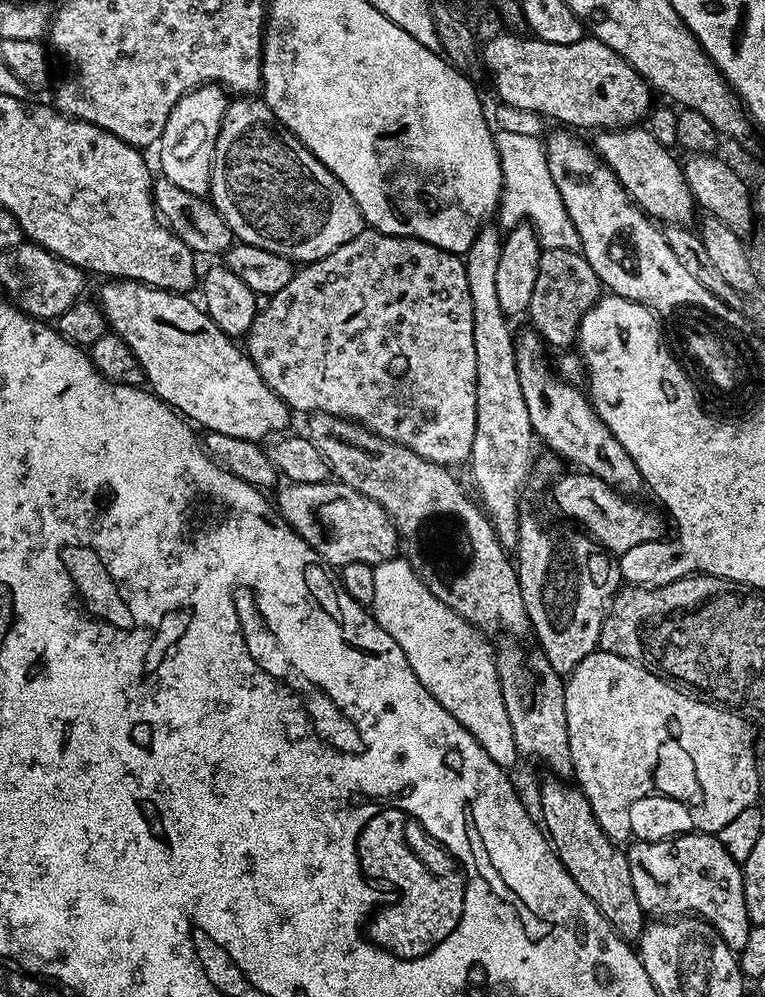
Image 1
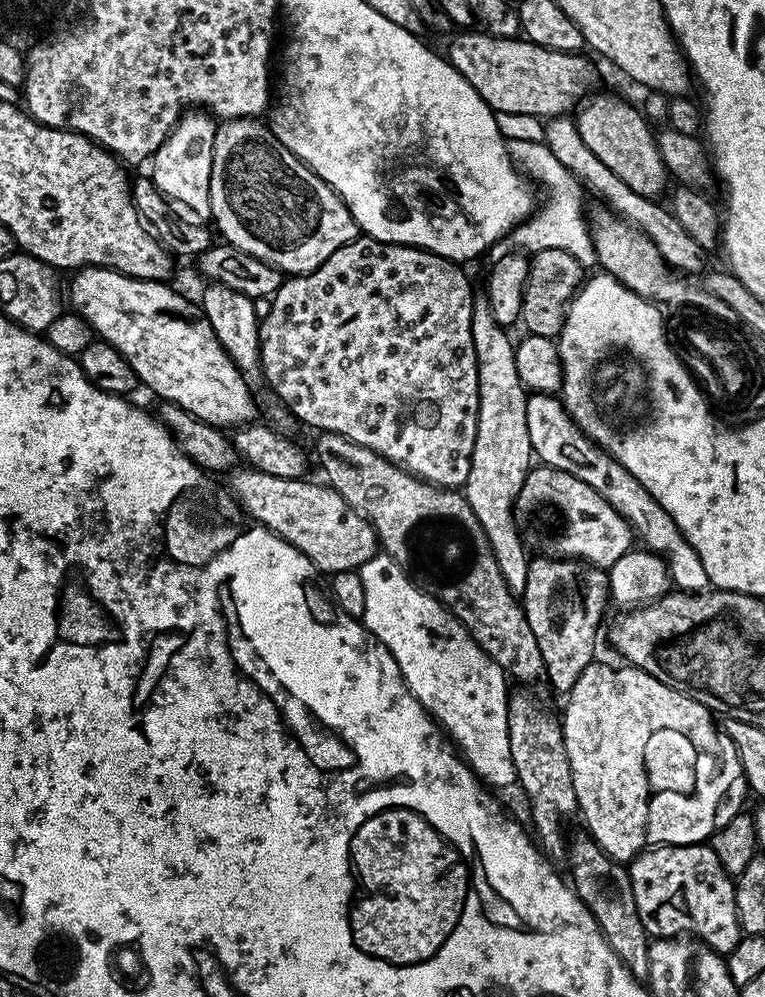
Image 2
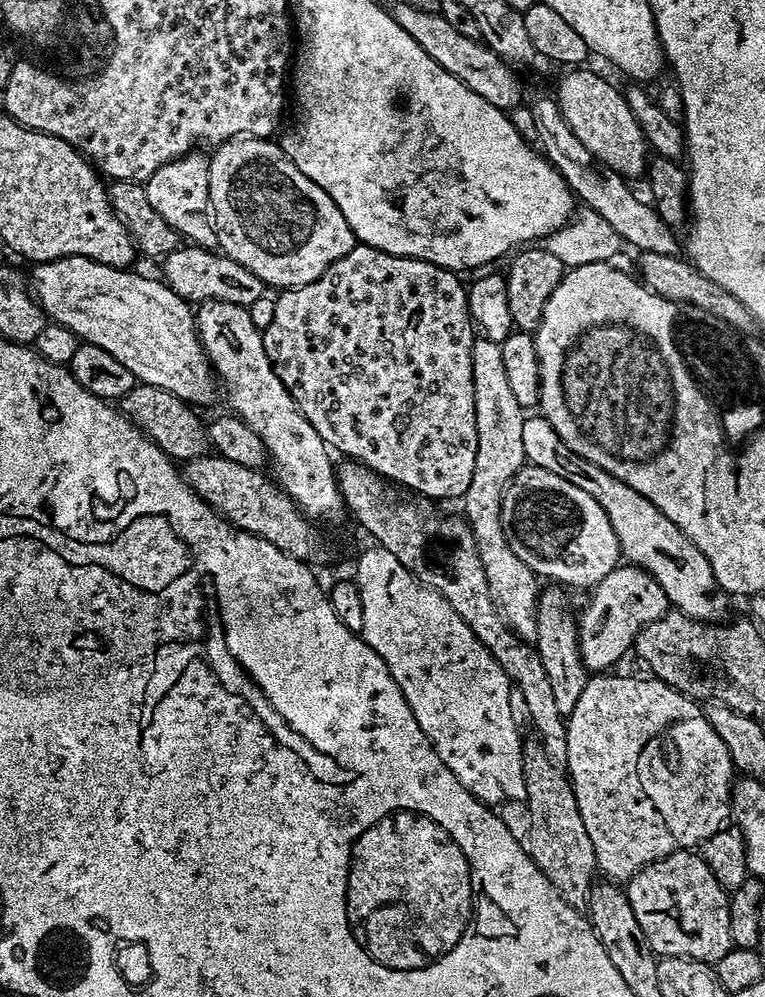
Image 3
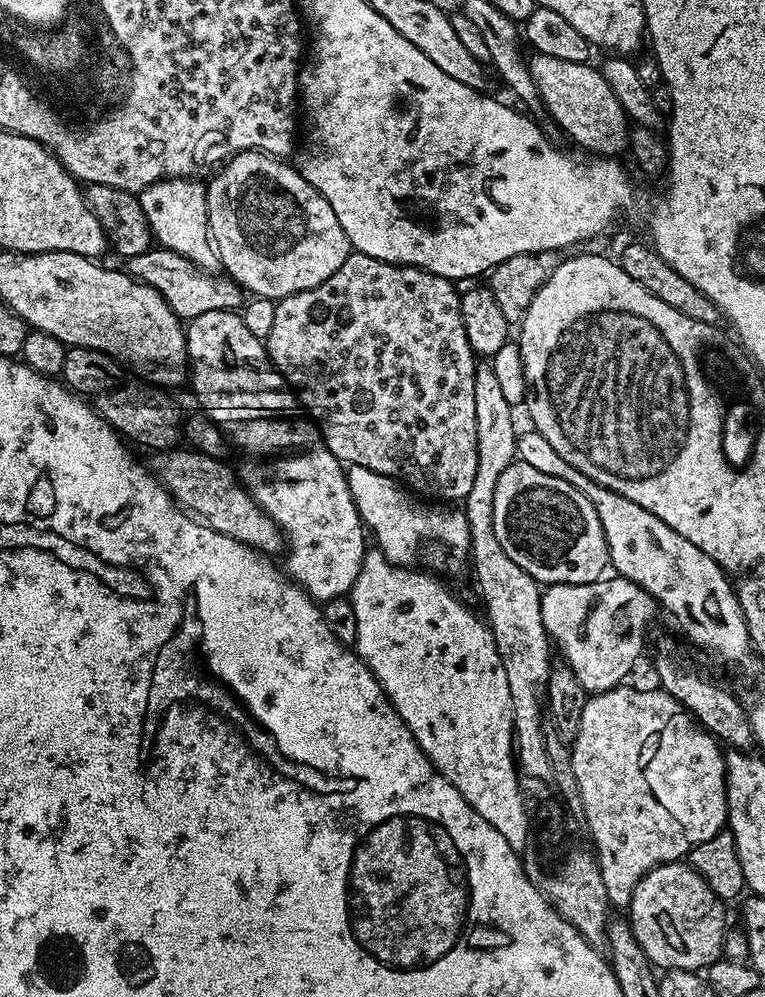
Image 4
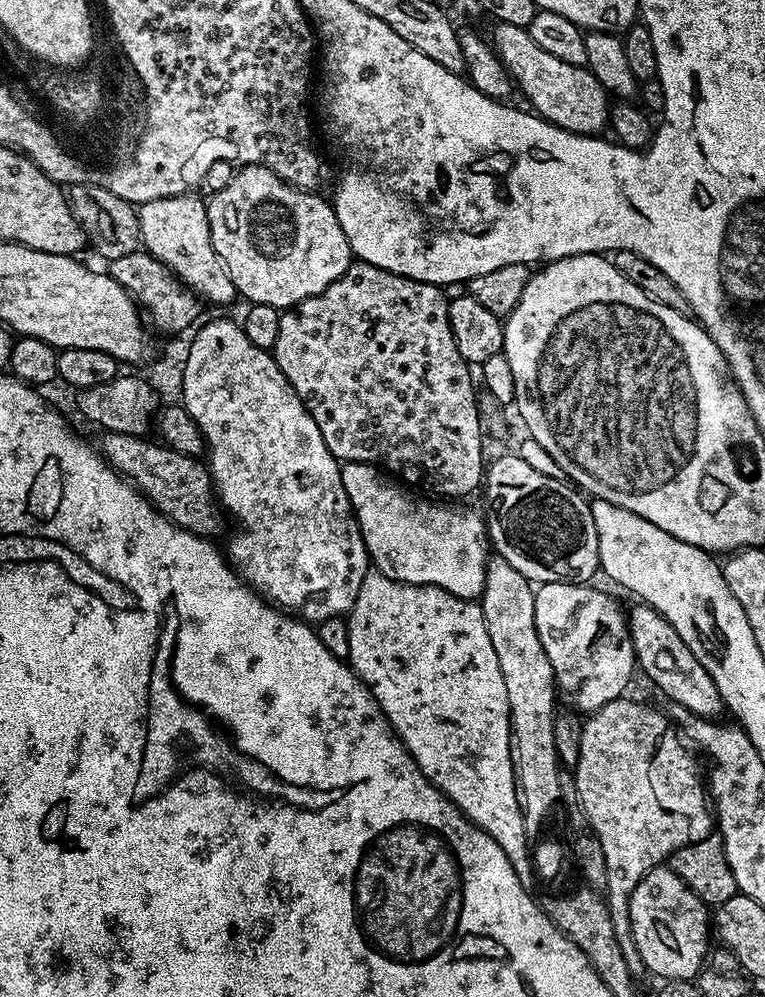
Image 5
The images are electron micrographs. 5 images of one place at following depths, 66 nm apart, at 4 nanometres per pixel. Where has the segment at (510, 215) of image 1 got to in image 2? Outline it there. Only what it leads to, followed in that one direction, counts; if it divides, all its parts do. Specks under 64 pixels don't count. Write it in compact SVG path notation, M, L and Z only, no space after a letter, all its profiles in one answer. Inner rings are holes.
M524 138L509 139L507 141L508 153L512 163L517 169L537 185L542 184L548 194L544 209L540 209L525 222L517 223L511 231L503 236L502 240L494 243L485 253L489 265L494 265L512 253L531 256L542 250L564 250L575 258L581 267L590 268L597 263L596 252L592 242L589 221L584 218L583 184L574 178L562 166L562 162L554 157L543 141L526 140Z

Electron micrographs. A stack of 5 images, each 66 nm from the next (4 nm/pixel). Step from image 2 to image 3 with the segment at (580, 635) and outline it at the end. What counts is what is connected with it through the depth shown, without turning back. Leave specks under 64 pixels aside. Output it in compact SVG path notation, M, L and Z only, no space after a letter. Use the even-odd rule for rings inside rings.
M545 587L536 604L536 639L534 647L542 658L542 670L546 670L546 678L550 682L550 691L554 693L554 703L558 706L558 714L564 717L574 714L574 706L578 706L578 698L582 698L582 690L586 690L586 682L590 673L586 665L580 661L580 639L578 624L574 619L574 608L568 605L568 596L563 587Z

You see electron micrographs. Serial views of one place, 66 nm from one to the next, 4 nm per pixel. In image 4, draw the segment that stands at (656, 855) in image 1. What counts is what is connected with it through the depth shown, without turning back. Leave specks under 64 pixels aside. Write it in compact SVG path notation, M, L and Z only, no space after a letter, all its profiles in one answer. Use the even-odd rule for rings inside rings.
M687 862L660 864L647 872L638 882L630 905L630 923L638 938L638 946L648 955L648 960L660 970L681 968L687 972L707 969L708 965L721 959L723 938L726 931L724 924L725 901L720 900L710 886L692 869Z

